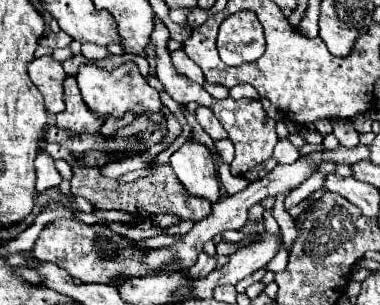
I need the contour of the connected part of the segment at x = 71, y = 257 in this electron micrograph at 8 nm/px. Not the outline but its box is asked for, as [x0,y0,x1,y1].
[33,219,145,283]

